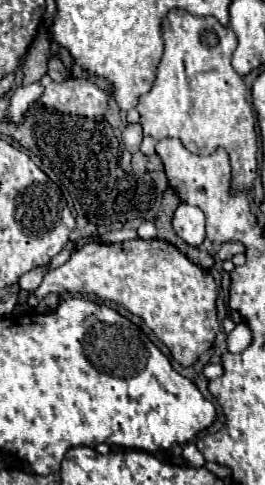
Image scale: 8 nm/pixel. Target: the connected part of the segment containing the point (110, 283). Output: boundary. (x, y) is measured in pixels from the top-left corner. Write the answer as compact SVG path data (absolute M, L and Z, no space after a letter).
M132 239L112 245L86 243L68 263L48 271L32 295L44 299L48 293L62 295L66 291L96 295L138 315L182 367L194 365L212 347L220 331L216 311L218 283L206 269L194 265L172 243L162 239Z

